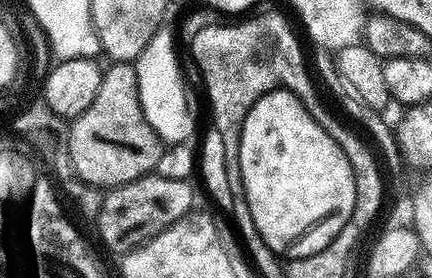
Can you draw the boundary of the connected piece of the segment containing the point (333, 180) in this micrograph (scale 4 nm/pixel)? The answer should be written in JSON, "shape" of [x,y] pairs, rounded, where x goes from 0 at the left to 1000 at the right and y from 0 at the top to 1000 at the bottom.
{"shape":[[[639,320],[609,342],[572,396],[556,468],[556,629],[586,809],[613,881],[657,935],[704,932],[762,881],[808,795],[822,734],[822,640],[808,565],[789,536],[785,500],[727,432],[706,378],[674,327]]]}

